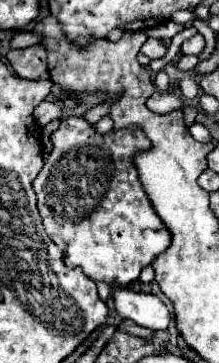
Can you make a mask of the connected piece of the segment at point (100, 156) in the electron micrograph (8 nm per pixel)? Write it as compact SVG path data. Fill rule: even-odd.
M77 116L65 118L49 138L53 150L33 180L45 232L63 250L67 266L81 266L95 282L129 286L153 258L169 248L169 230L149 204L133 166L135 152L149 140L139 128L97 134Z

